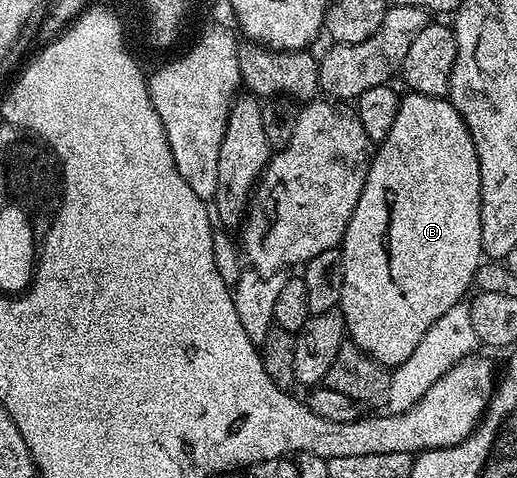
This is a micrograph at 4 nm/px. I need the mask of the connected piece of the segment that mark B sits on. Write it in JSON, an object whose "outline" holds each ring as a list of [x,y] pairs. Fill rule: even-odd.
{"outline":[[[413,91],[407,92],[398,102],[396,119],[392,123],[388,135],[377,146],[376,152],[370,158],[370,170],[366,176],[364,191],[360,191],[356,211],[352,211],[352,219],[348,219],[346,234],[342,236],[340,246],[342,254],[342,303],[340,312],[346,319],[346,332],[353,344],[359,345],[365,353],[370,354],[372,359],[376,359],[380,364],[387,367],[404,363],[404,359],[408,359],[408,355],[412,355],[412,351],[416,351],[420,339],[424,339],[424,331],[428,331],[428,327],[432,327],[432,323],[436,323],[436,319],[440,319],[440,315],[444,315],[444,311],[448,311],[448,307],[459,304],[471,292],[477,269],[484,262],[482,240],[480,239],[481,206],[482,184],[480,183],[478,152],[464,119],[450,104],[449,100],[441,97],[429,97]]]}

